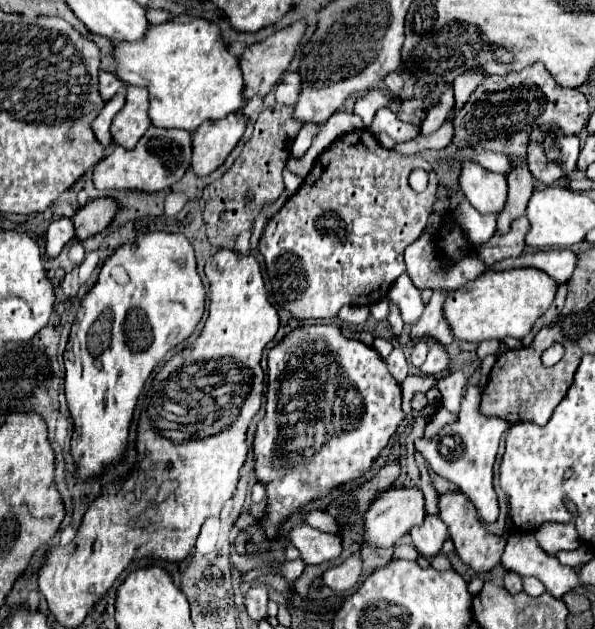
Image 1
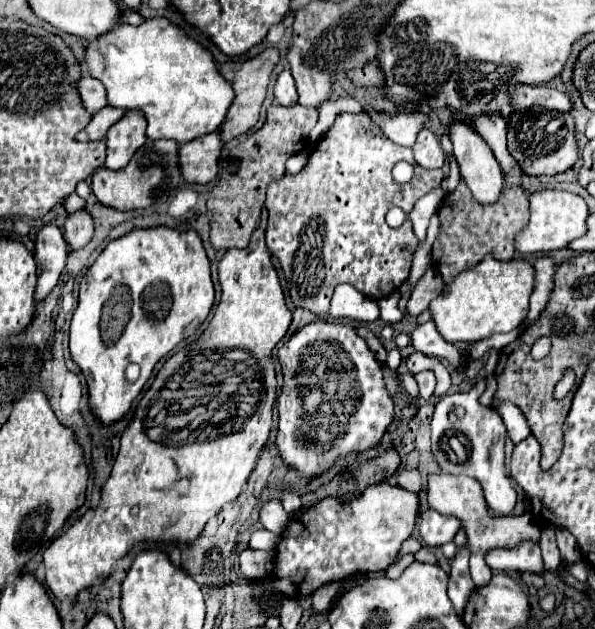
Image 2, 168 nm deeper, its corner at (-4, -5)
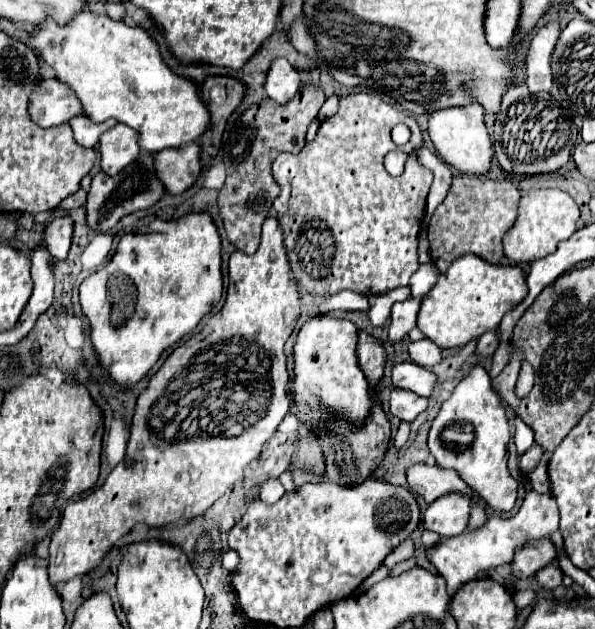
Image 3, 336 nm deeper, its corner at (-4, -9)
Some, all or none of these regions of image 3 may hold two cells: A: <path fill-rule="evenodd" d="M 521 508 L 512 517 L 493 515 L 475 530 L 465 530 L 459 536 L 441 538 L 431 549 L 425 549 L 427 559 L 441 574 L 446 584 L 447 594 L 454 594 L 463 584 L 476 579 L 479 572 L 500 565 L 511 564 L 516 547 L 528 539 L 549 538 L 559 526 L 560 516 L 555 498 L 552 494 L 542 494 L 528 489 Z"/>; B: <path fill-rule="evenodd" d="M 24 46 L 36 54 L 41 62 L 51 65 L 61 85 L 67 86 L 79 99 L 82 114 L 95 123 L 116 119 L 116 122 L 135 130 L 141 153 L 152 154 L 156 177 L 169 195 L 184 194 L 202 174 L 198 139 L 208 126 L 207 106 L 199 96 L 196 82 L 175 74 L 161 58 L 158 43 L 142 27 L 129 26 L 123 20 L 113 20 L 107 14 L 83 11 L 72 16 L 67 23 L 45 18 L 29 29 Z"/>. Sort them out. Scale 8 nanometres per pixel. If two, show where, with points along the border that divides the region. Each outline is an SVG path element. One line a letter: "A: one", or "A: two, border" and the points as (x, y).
A: one
B: two, border (197, 142), (183, 142), (179, 146), (161, 149), (152, 154)

